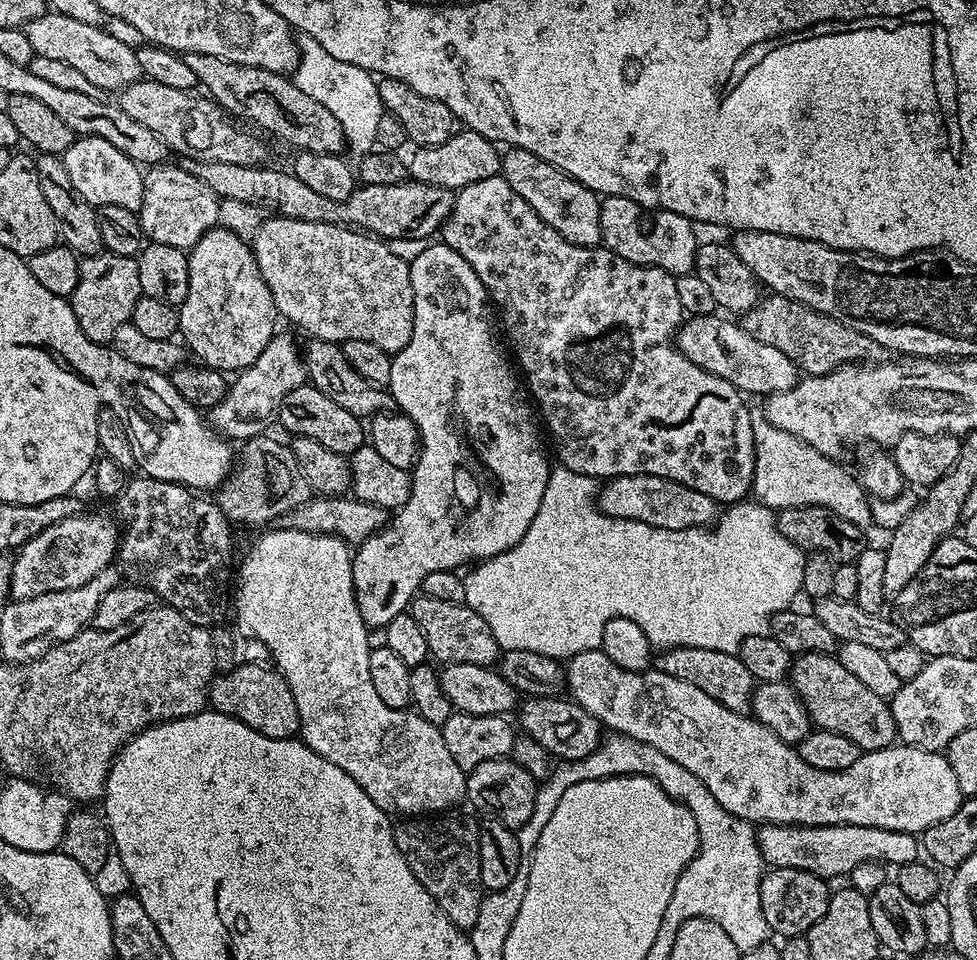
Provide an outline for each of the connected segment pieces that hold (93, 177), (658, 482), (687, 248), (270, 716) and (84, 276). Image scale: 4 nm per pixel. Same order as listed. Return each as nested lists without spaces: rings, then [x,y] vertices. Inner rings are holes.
[[[81,136],[73,139],[72,145],[62,153],[62,159],[70,183],[74,185],[74,190],[78,190],[78,194],[82,194],[82,198],[86,198],[86,202],[100,210],[113,204],[139,213],[142,206],[144,172],[141,165],[122,154],[118,146],[110,146],[106,138]]]
[[[630,474],[605,479],[598,488],[598,507],[614,518],[626,518],[646,522],[655,528],[686,530],[711,525],[718,516],[718,505],[706,494],[690,490],[673,480],[650,474]]]
[[[606,196],[600,202],[600,238],[603,247],[614,254],[626,258],[635,264],[649,264],[651,268],[661,268],[673,276],[687,276],[696,267],[696,250],[698,239],[693,221],[682,214],[661,211],[660,224],[652,232],[644,229],[645,209],[638,202],[625,196]]]
[[[240,662],[213,676],[208,688],[208,704],[215,711],[233,716],[235,720],[258,730],[258,734],[266,734],[266,738],[291,740],[300,730],[298,706],[294,706],[290,686],[284,681],[284,675],[267,663]]]
[[[107,250],[99,256],[85,256],[80,261],[78,286],[74,286],[70,303],[76,325],[82,326],[86,338],[96,344],[107,345],[114,338],[118,326],[129,323],[134,306],[141,298],[138,266],[131,256],[119,256]]]

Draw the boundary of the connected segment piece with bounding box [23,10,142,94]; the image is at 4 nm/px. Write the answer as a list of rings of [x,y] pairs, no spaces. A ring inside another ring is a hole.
[[[49,10],[43,12],[38,18],[27,21],[23,29],[26,38],[30,38],[30,46],[35,55],[42,58],[54,58],[58,62],[66,62],[66,66],[74,66],[74,70],[79,70],[89,82],[94,82],[94,86],[98,86],[105,93],[119,93],[120,89],[141,79],[142,73],[138,66],[136,48],[126,46],[126,42],[118,42],[118,38],[111,36],[99,23],[87,24],[75,18],[68,18],[66,14]]]

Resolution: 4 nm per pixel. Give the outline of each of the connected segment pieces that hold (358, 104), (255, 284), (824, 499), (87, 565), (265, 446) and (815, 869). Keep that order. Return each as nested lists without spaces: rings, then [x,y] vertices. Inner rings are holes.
[[[306,35],[299,37],[300,61],[294,73],[298,90],[310,94],[317,102],[322,102],[334,118],[338,118],[338,126],[342,126],[347,151],[363,154],[376,144],[378,121],[384,113],[384,103],[380,97],[380,86],[377,77],[364,68],[354,66],[350,62],[342,62],[342,58],[334,58],[314,38]]]
[[[217,226],[210,229],[202,238],[198,238],[198,242],[188,252],[190,282],[186,298],[178,306],[181,317],[196,316],[196,328],[204,332],[203,363],[216,372],[218,370],[232,372],[231,374],[251,368],[258,354],[266,350],[266,346],[278,332],[278,313],[274,298],[270,294],[270,286],[262,278],[251,243],[247,239],[244,241],[240,234],[239,231]]]
[[[763,407],[749,409],[754,431],[755,474],[752,491],[755,501],[773,510],[805,507],[829,508],[861,530],[874,522],[873,507],[864,485],[829,455],[802,442],[796,435],[774,426]]]
[[[77,514],[46,526],[42,534],[30,538],[15,553],[10,580],[12,600],[38,598],[38,594],[50,594],[54,590],[73,589],[82,586],[109,567],[118,556],[122,532],[108,516],[84,516]]]
[[[269,434],[252,436],[243,441],[241,452],[228,477],[220,484],[214,499],[229,521],[242,524],[266,524],[279,516],[287,517],[307,500],[313,499],[312,487],[306,482],[291,447]]]
[[[765,824],[757,829],[757,845],[771,869],[805,869],[825,878],[846,873],[849,875],[856,870],[854,868],[874,860],[890,862],[893,866],[915,863],[919,859],[917,840],[913,833],[857,824],[831,824],[824,827]]]

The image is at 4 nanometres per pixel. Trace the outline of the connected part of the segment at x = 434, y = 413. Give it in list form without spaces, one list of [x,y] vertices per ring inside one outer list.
[[[437,242],[437,244],[429,243],[421,252],[415,253],[411,257],[408,269],[414,290],[414,330],[408,345],[401,352],[392,356],[392,369],[387,387],[392,393],[395,405],[398,408],[400,406],[399,411],[403,415],[409,416],[420,431],[420,455],[410,472],[412,493],[399,511],[397,515],[399,517],[393,524],[391,521],[379,532],[363,541],[355,549],[352,558],[352,585],[356,591],[356,601],[364,623],[372,630],[383,630],[390,622],[390,618],[398,618],[398,614],[402,614],[411,605],[414,597],[421,591],[426,574],[434,574],[434,570],[446,570],[447,572],[460,570],[463,564],[471,565],[473,562],[483,562],[514,547],[526,534],[530,522],[534,522],[534,514],[538,514],[538,506],[542,502],[542,494],[546,490],[550,471],[550,463],[548,464],[543,450],[540,449],[540,440],[536,437],[535,426],[532,425],[533,405],[522,387],[521,377],[518,375],[509,353],[502,347],[501,337],[498,332],[498,337],[496,337],[496,332],[492,329],[494,312],[490,307],[488,291],[486,286],[482,286],[478,274],[474,274],[470,262],[466,262],[466,258],[462,258],[462,254],[458,254],[458,250],[454,250],[450,245]]]

